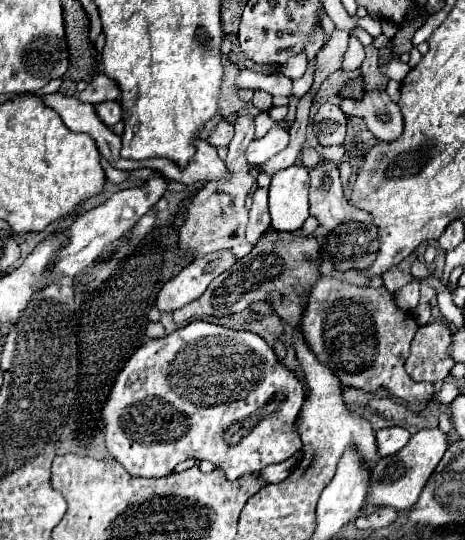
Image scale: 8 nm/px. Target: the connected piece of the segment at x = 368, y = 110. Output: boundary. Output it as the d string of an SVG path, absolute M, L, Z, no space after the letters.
M386 89L368 91L362 99L342 99L340 107L346 115L364 119L370 133L380 141L394 141L402 135L400 107L388 97Z

